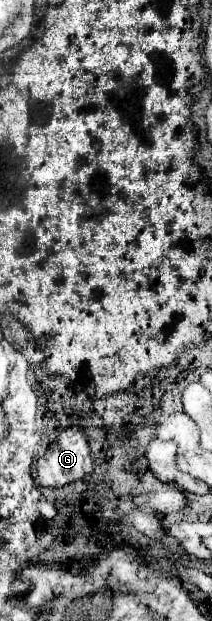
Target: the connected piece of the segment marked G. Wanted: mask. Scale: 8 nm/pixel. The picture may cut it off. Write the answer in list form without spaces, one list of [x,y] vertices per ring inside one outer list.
[[[81,426],[61,428],[55,442],[51,442],[45,454],[37,460],[39,486],[61,488],[91,474],[93,460],[89,454],[91,448]]]

